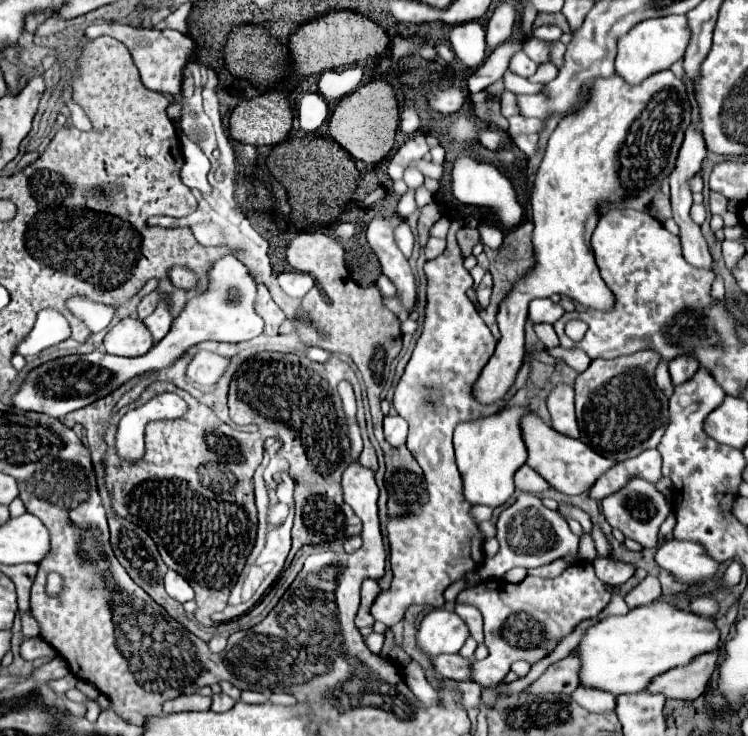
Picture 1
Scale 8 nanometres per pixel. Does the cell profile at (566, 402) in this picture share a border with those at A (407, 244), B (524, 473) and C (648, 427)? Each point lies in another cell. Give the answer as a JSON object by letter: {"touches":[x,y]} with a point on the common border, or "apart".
{"A":"apart","B":"apart","C":{"touches":[574,412]}}

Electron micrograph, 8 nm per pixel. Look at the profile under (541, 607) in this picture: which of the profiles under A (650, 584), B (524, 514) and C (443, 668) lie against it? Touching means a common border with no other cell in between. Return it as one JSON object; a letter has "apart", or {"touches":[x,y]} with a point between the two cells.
{"A":{"touches":[632,589]},"B":{"touches":[491,579]},"C":{"touches":[470,670]}}

